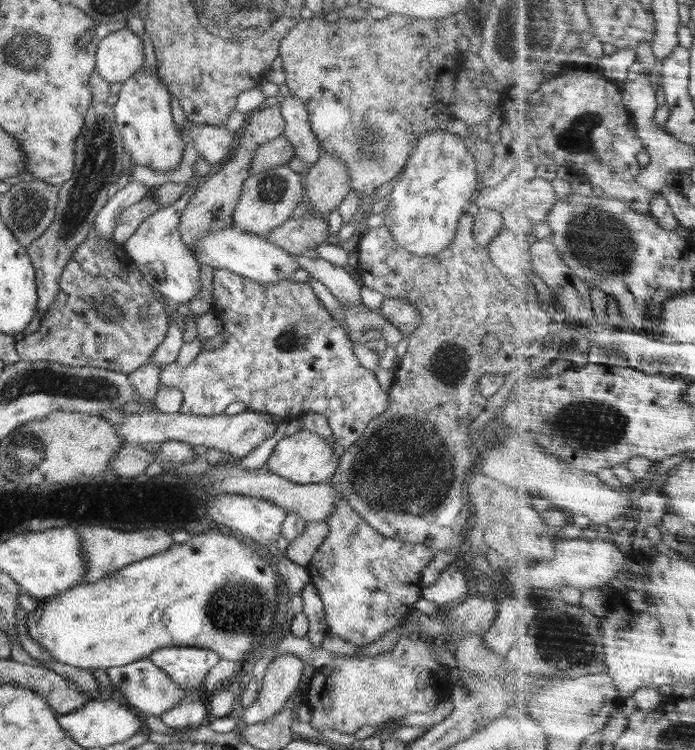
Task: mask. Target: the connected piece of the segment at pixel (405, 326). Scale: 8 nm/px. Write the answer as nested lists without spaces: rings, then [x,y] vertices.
[[[384,297],[379,312],[388,323],[398,328],[404,336],[412,335],[423,320],[415,306],[402,298]]]

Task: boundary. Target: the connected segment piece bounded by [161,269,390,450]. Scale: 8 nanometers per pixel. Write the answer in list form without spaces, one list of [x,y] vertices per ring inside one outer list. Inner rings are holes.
[[[214,269],[212,294],[214,294],[214,304],[211,312],[223,323],[224,335],[226,336],[225,343],[218,350],[202,351],[187,368],[179,368],[175,362],[166,365],[161,375],[162,386],[176,387],[184,393],[184,402],[182,402],[182,406],[179,409],[180,413],[200,416],[219,415],[228,408],[229,404],[239,400],[246,404],[248,410],[254,411],[256,414],[268,413],[280,420],[299,419],[307,412],[312,411],[326,417],[336,446],[339,446],[341,450],[348,450],[352,444],[358,441],[360,436],[364,435],[364,430],[366,430],[368,423],[373,418],[376,418],[376,416],[380,416],[380,414],[384,414],[388,410],[388,406],[390,406],[390,395],[388,395],[388,391],[382,390],[380,382],[378,382],[375,376],[375,372],[364,368],[360,364],[353,352],[353,340],[340,327],[340,324],[332,318],[316,296],[310,283],[296,282],[295,280],[280,280],[276,284],[260,284],[256,280],[250,280],[228,269]]]

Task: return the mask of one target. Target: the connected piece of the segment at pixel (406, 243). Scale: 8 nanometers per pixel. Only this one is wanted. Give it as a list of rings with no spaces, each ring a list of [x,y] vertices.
[[[434,130],[434,132],[420,134],[418,144],[414,146],[414,150],[412,154],[410,154],[410,158],[408,158],[406,164],[404,164],[404,168],[402,168],[402,173],[398,176],[396,183],[394,183],[394,189],[392,189],[391,193],[389,194],[390,203],[388,203],[388,205],[385,207],[383,225],[388,228],[388,232],[392,234],[392,238],[394,238],[394,240],[396,240],[396,242],[398,242],[402,248],[408,250],[408,252],[411,252],[416,256],[440,254],[440,252],[442,252],[446,246],[450,246],[450,242],[454,240],[454,234],[456,234],[456,228],[458,228],[458,220],[466,212],[468,206],[475,201],[475,197],[477,197],[483,185],[480,183],[481,179],[484,178],[482,178],[476,171],[476,160],[474,159],[474,155],[471,151],[468,151],[462,136],[450,133],[447,130]]]

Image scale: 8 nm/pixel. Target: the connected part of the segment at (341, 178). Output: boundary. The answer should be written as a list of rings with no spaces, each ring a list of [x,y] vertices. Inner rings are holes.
[[[323,147],[320,148],[320,158],[303,176],[303,186],[308,206],[324,214],[337,210],[351,190],[346,166]]]

